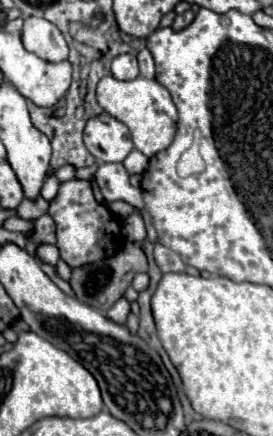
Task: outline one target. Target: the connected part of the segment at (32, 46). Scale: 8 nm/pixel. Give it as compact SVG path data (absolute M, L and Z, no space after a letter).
M24 18L22 44L28 52L40 56L46 62L62 62L68 58L68 44L62 32L44 18Z

